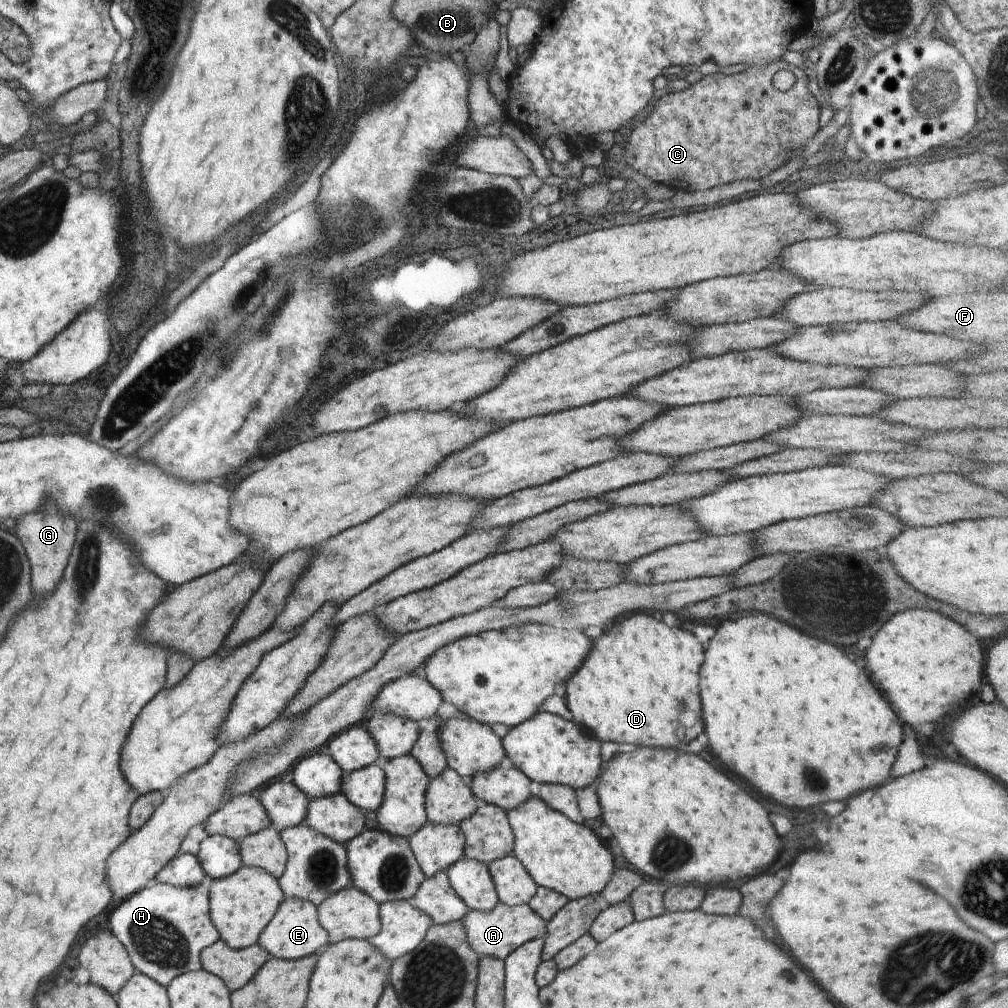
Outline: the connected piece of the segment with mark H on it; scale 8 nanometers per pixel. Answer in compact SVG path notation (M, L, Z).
M206 875L198 886L175 887L171 884L158 883L154 886L146 885L140 892L129 896L120 903L110 916L110 928L126 949L136 972L149 976L164 988L182 973L199 971L202 969L200 953L204 948L220 939L220 933L210 918L210 890L213 878Z

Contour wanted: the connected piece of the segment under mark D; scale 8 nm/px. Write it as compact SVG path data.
M636 612L630 618L603 629L604 634L592 640L588 656L565 683L566 702L573 721L601 742L618 742L628 746L678 748L680 744L696 738L704 730L698 676L705 659L704 644L693 633L682 630L681 626L670 627L644 612Z

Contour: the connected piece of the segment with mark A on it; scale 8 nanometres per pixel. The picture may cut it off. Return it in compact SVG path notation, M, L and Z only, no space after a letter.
M498 903L492 912L469 910L460 921L464 924L467 940L474 952L479 956L494 956L500 960L504 960L510 952L514 952L516 948L520 948L530 940L536 938L544 940L548 923L542 920L528 904L510 906L504 903Z

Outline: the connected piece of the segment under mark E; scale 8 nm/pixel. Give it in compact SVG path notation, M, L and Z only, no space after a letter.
M285 898L278 912L274 914L274 918L262 930L258 944L274 959L296 960L318 954L320 950L329 945L329 936L319 923L317 906L314 906L309 900Z

